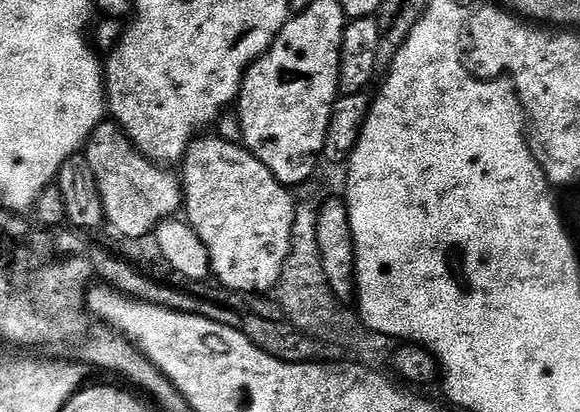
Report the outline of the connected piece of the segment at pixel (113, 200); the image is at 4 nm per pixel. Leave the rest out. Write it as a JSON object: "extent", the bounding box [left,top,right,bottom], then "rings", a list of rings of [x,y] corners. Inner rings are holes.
{"extent":[85,119,184,236],"rings":[[[104,119],[96,127],[87,140],[85,156],[89,171],[93,171],[93,179],[97,179],[97,191],[101,195],[106,224],[111,224],[121,236],[154,234],[159,224],[174,218],[184,208],[180,178],[176,174],[174,177],[170,168],[150,161],[139,152],[114,120]]]}

